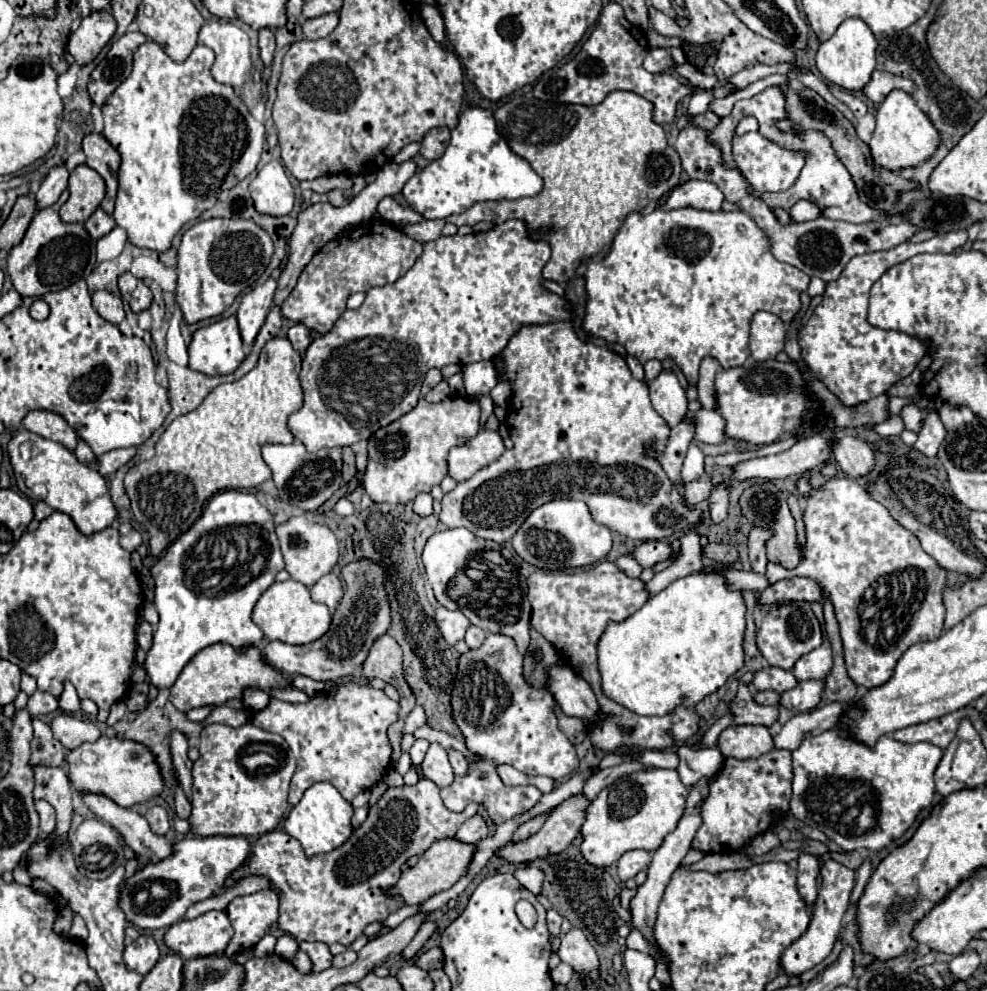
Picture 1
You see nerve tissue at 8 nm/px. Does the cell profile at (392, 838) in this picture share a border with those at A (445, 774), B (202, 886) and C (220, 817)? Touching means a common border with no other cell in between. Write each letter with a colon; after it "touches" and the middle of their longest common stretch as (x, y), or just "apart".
A: touches (431, 780)
B: touches (244, 860)
C: touches (270, 831)

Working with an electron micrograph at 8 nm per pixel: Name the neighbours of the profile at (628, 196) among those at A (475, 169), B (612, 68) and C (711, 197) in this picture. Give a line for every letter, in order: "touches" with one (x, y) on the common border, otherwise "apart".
A: touches (500, 199)
B: touches (602, 101)
C: touches (672, 190)

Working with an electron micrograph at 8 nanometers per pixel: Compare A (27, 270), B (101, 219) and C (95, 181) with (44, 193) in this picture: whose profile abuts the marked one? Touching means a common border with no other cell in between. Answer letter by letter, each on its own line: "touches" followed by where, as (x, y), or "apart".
A: touches (54, 202)
B: apart
C: touches (67, 180)

